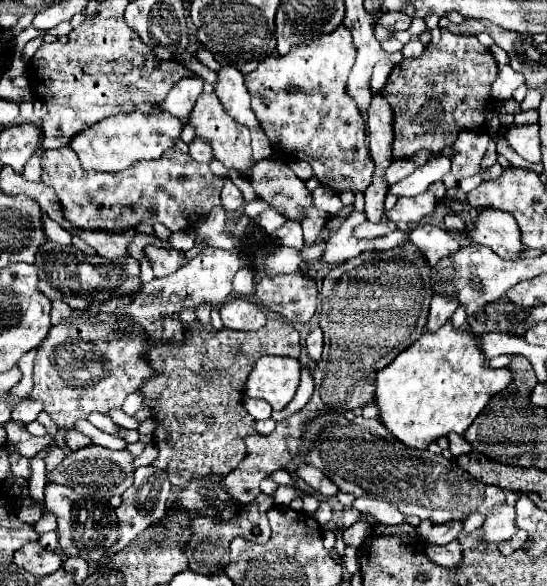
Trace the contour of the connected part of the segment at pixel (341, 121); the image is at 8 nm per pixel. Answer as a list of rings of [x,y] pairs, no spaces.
[[[341,25],[337,27],[337,31],[323,35],[321,39],[315,39],[305,47],[293,47],[283,57],[279,55],[269,57],[259,65],[259,69],[253,71],[251,107],[253,107],[253,113],[257,115],[261,129],[269,137],[271,145],[281,145],[279,155],[307,161],[313,167],[313,177],[321,185],[327,185],[337,193],[341,191],[363,193],[369,187],[375,171],[373,159],[365,143],[367,139],[365,117],[361,115],[361,111],[357,111],[355,101],[347,93],[347,77],[355,63],[355,53],[357,49],[353,45],[349,29]]]

